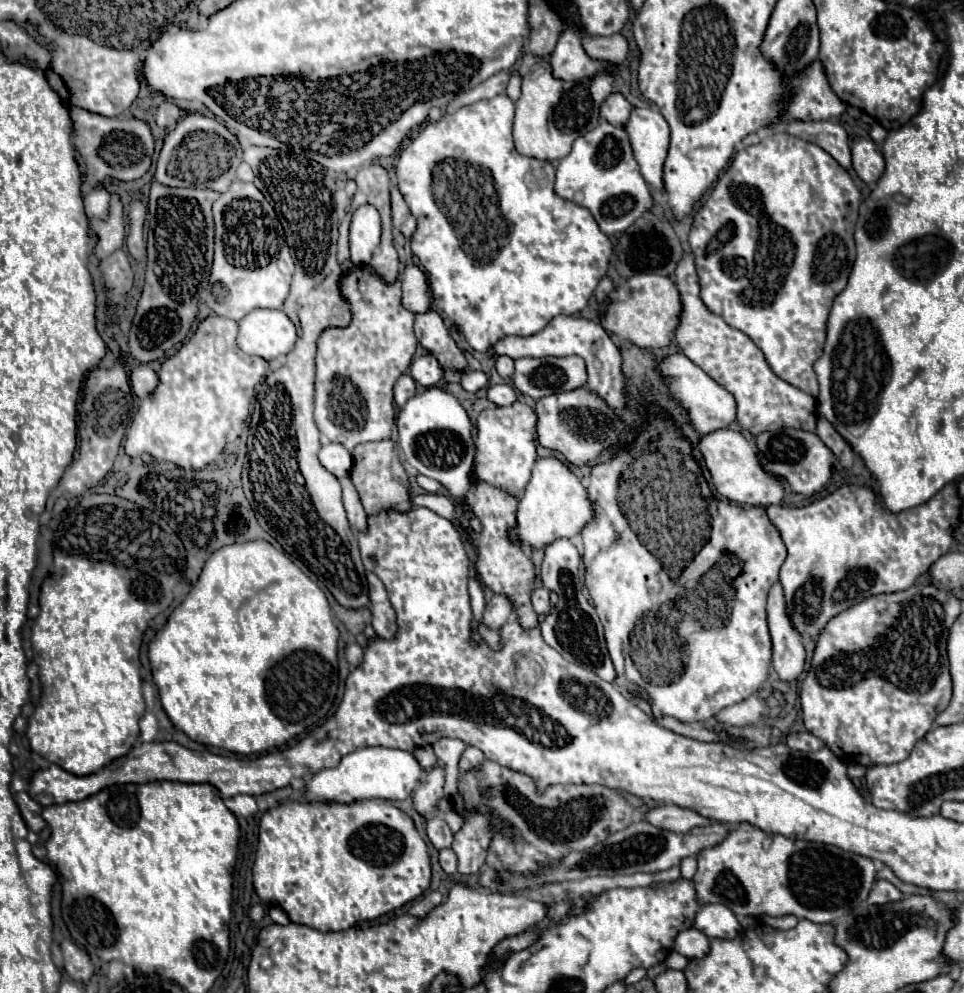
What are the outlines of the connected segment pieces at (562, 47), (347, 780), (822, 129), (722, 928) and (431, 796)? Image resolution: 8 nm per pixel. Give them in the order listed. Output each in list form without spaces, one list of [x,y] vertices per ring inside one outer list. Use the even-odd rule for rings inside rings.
[[[568,26],[558,38],[558,44],[550,56],[550,66],[554,78],[558,80],[582,80],[602,72],[608,64],[602,60],[592,60],[580,44],[578,30]]]
[[[360,748],[352,754],[346,754],[336,768],[320,770],[318,774],[310,776],[310,780],[304,786],[304,796],[314,802],[358,802],[358,800],[372,800],[372,798],[384,798],[384,800],[406,800],[418,780],[420,780],[422,768],[416,762],[416,758],[410,752],[394,750],[394,748]]]
[[[794,120],[786,124],[786,132],[792,136],[798,136],[806,142],[812,142],[826,150],[842,168],[850,170],[850,146],[848,146],[848,134],[840,124],[834,122],[802,122]]]
[[[722,904],[700,906],[694,926],[708,938],[736,938],[738,932],[742,930],[734,912]]]
[[[434,766],[422,776],[422,780],[412,796],[414,808],[424,818],[432,818],[436,814],[436,802],[442,796],[444,796],[444,766]]]

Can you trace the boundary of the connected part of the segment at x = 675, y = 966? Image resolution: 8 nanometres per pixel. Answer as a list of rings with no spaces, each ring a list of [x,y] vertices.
[[[670,952],[666,958],[666,968],[668,970],[684,970],[684,966],[688,964],[688,958],[678,954],[678,952]]]

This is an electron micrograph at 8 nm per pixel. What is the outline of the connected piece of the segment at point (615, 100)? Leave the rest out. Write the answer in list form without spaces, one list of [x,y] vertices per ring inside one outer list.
[[[614,92],[602,102],[600,116],[614,126],[624,126],[628,116],[630,116],[630,110],[632,110],[632,104],[622,94]]]

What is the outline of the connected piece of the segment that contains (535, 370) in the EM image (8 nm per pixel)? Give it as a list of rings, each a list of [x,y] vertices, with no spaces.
[[[578,356],[518,358],[514,386],[532,398],[570,392],[586,384],[586,364]]]

